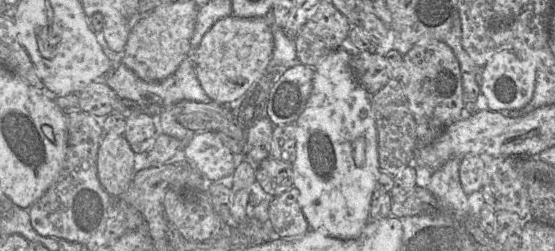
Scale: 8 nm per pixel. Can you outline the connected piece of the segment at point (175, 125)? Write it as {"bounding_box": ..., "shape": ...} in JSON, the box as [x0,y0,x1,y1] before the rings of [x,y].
{"bounding_box":[104,57,212,143],"shape":[[[187,57],[180,63],[172,75],[162,81],[144,81],[120,61],[120,64],[114,65],[111,72],[104,78],[104,82],[120,99],[133,100],[141,106],[143,112],[150,114],[154,120],[157,134],[161,132],[165,133],[183,143],[186,143],[195,132],[190,131],[177,122],[171,114],[170,107],[180,101],[195,101],[198,103],[212,102],[197,79],[194,63]]]}

